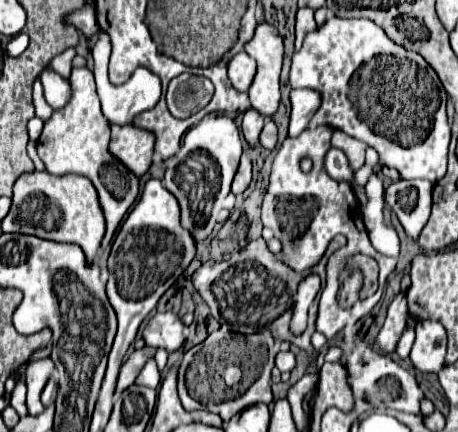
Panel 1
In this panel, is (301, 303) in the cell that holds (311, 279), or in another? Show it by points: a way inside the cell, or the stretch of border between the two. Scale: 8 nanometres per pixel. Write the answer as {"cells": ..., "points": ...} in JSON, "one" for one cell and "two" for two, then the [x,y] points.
{"cells":"one","points":[[304,291]]}

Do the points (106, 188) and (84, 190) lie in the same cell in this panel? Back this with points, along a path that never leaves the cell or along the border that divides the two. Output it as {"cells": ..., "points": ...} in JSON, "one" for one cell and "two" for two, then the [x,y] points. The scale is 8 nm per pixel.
{"cells":"two","points":[[46,171],[57,176],[70,173],[86,176],[97,189],[99,202],[101,208],[103,208],[106,220],[106,234],[101,244],[101,254]]}

